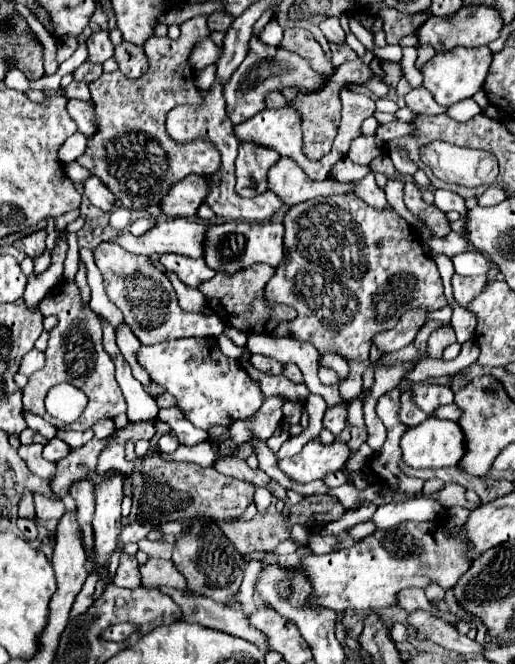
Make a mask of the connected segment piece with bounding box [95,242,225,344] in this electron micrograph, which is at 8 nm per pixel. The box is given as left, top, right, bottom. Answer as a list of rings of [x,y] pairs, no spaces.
[[[101,242],[95,248],[95,264],[105,278],[105,292],[109,300],[123,312],[127,326],[141,340],[141,344],[161,344],[191,336],[217,338],[223,332],[225,324],[219,316],[203,316],[181,310],[169,278],[157,270],[147,256],[135,256],[113,242]]]

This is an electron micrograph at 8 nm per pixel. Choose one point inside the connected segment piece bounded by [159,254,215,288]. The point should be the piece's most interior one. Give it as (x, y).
(191, 272)

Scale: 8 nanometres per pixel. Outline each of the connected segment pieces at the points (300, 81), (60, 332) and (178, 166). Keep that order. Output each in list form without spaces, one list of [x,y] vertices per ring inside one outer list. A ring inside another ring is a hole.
[[[251,38],[251,48],[247,58],[241,62],[241,66],[235,70],[231,80],[227,82],[223,96],[227,100],[227,116],[233,124],[241,124],[243,120],[253,118],[257,112],[265,108],[267,92],[281,92],[283,88],[295,88],[299,94],[303,92],[317,92],[327,82],[327,76],[315,72],[307,60],[301,56],[295,56],[295,52],[289,52],[289,64],[281,64],[283,48],[263,44],[259,38]]]
[[[61,280],[43,298],[41,312],[45,316],[57,316],[59,322],[51,330],[49,346],[43,352],[45,354],[45,366],[39,372],[35,372],[29,378],[27,386],[23,388],[23,406],[25,406],[25,410],[39,414],[41,418],[45,418],[56,428],[71,428],[71,430],[89,430],[89,428],[93,428],[95,422],[107,420],[107,418],[113,420],[117,414],[125,412],[127,404],[125,404],[123,392],[121,392],[121,388],[115,380],[115,364],[103,348],[103,320],[97,312],[91,310],[89,304],[83,306],[79,286],[71,280]],[[61,382],[69,382],[69,384],[77,386],[89,398],[89,404],[87,404],[85,412],[73,424],[63,424],[63,422],[52,418],[47,413],[45,404],[43,404],[47,390],[61,384]]]
[[[195,16],[181,24],[177,40],[151,36],[143,50],[149,58],[147,74],[137,79],[122,77],[119,70],[103,73],[97,80],[89,82],[91,100],[95,102],[95,114],[99,132],[89,138],[87,150],[77,162],[91,170],[125,208],[145,210],[149,204],[159,204],[173,184],[189,174],[211,176],[219,170],[221,156],[209,140],[191,142],[187,146],[175,144],[165,128],[165,116],[177,104],[201,102],[195,86],[195,76],[189,66],[189,54],[195,42],[209,36],[207,18]],[[113,92],[113,94],[111,94]]]

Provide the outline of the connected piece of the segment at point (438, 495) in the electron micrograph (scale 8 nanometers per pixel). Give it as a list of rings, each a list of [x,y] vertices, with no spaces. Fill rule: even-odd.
[[[447,484],[443,490],[439,492],[433,492],[433,494],[425,494],[423,490],[415,494],[417,498],[435,498],[443,508],[453,508],[453,506],[461,506],[461,508],[467,508],[467,510],[475,510],[477,506],[481,506],[483,502],[467,502],[465,498],[465,488],[459,486],[459,484]]]

